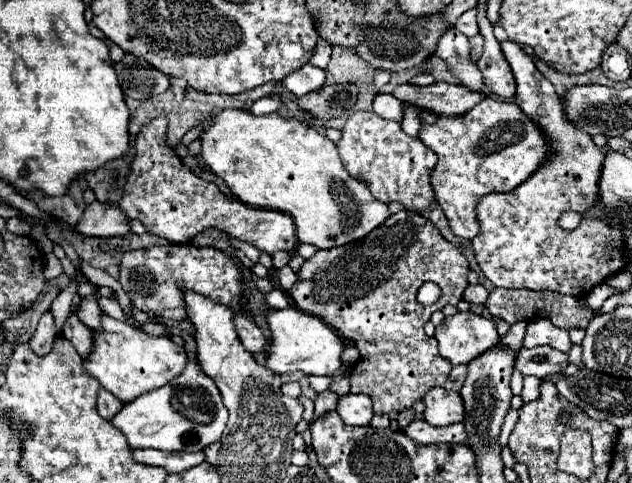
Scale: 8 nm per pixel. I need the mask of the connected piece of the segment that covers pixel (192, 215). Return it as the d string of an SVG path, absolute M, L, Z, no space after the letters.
M154 118L142 126L136 138L136 158L132 162L132 174L124 186L120 208L132 220L140 220L148 232L162 236L176 244L186 244L198 232L208 226L220 228L238 240L254 244L262 252L292 252L296 246L296 228L286 212L254 208L238 202L236 198L224 196L216 184L210 184L188 170L186 164L164 144L166 118Z

